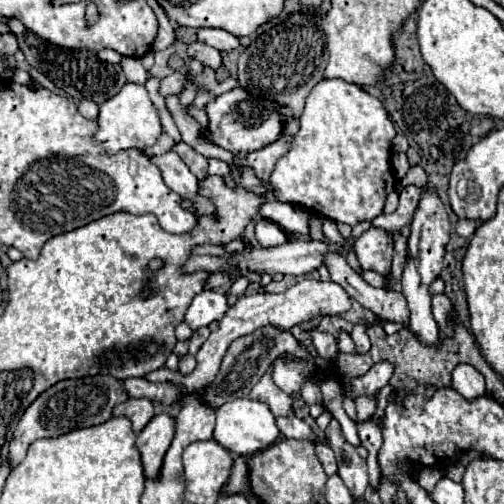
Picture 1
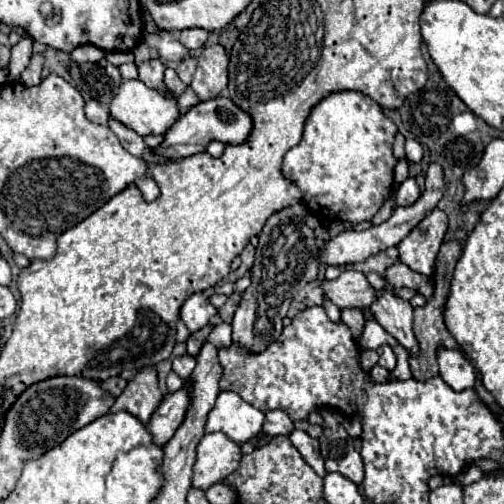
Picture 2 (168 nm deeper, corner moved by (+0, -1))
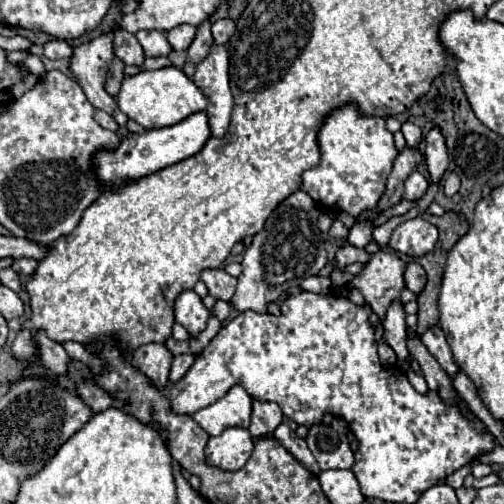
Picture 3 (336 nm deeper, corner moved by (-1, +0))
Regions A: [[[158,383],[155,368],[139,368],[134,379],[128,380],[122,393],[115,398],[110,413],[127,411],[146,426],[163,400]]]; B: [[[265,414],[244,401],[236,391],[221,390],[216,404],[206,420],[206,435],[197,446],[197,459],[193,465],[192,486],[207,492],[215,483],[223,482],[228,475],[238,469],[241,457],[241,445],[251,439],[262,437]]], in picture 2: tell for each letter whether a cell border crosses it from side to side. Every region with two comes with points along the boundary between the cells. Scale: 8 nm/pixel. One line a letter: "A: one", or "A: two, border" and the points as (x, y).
A: one
B: two, border (207, 433), (223, 432), (240, 445)

